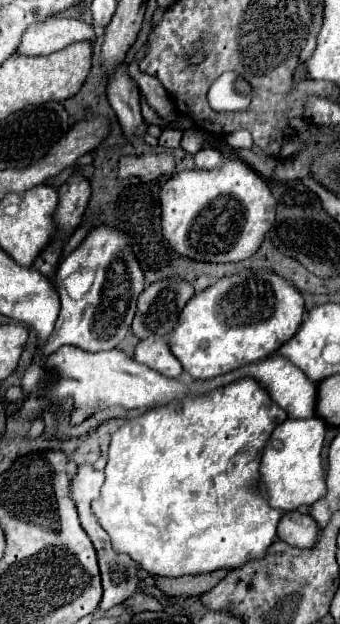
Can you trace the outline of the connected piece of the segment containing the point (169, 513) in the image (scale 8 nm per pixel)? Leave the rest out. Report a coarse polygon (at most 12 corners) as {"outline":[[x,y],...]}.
{"outline":[[244,377],[112,435],[92,513],[158,577],[264,557],[286,417]]}

